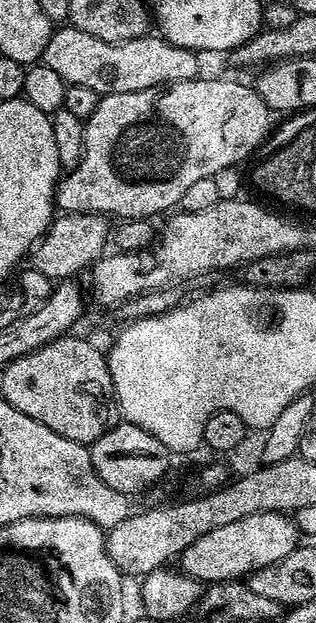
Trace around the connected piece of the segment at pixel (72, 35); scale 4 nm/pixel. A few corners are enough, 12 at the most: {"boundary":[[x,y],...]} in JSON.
{"boundary":[[64,24],[42,62],[103,96],[201,77],[159,36],[107,42]]}

